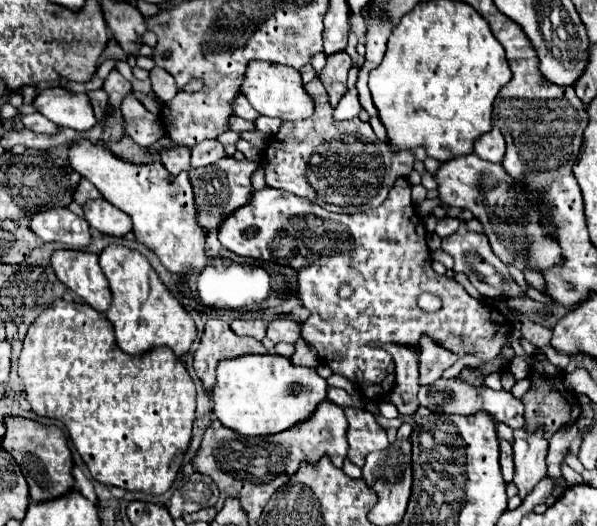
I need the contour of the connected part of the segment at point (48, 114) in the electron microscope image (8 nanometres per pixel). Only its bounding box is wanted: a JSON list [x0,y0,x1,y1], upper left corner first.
[33,86,95,130]

